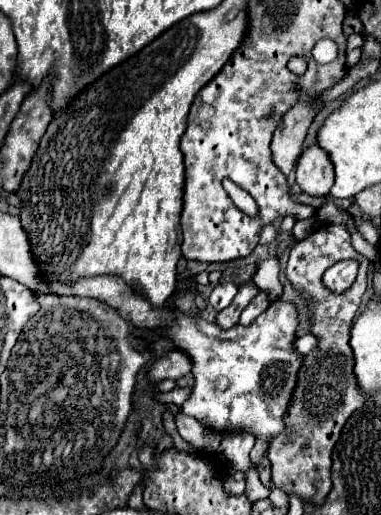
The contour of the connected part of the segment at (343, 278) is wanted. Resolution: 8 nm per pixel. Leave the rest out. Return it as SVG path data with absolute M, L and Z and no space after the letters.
M343 260L335 263L331 269L325 271L323 283L335 291L341 293L347 289L347 285L352 285L358 273L359 264L355 260Z

